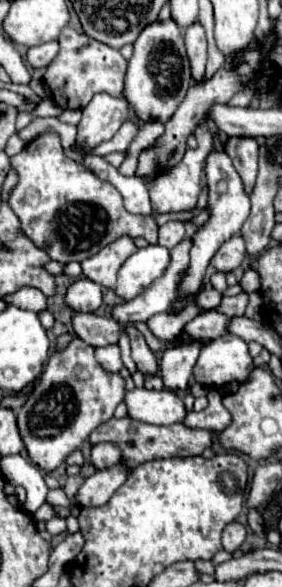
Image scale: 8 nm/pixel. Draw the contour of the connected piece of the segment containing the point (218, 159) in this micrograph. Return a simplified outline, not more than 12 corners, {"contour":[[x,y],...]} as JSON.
{"contour":[[225,152],[207,156],[211,220],[193,236],[179,294],[201,288],[209,260],[251,200]]}

